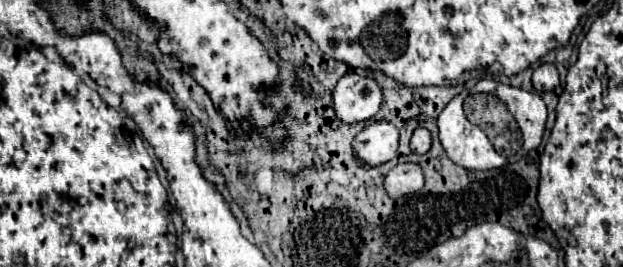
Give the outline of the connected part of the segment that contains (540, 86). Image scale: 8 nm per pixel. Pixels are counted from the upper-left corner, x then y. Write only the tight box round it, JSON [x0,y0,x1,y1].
[532,64,560,92]

